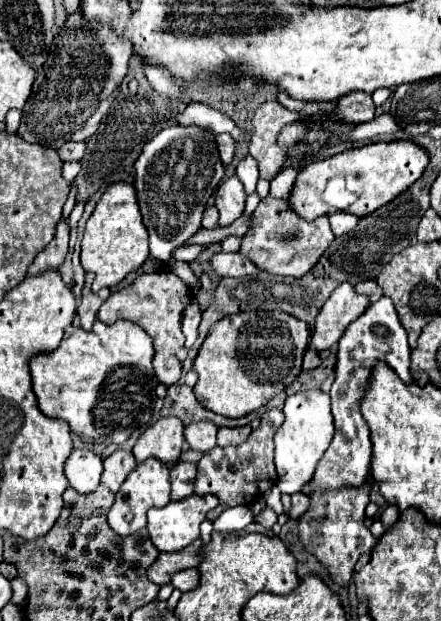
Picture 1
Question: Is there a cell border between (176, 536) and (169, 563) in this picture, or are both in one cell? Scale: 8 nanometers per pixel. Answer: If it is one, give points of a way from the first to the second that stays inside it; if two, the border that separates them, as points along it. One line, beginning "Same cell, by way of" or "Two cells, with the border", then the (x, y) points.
Two cells, with the border (160, 552), (177, 552), (178, 550), (183, 550), (186, 546), (188, 546), (188, 544), (191, 544), (193, 541), (199, 539)

